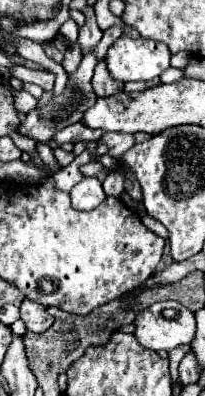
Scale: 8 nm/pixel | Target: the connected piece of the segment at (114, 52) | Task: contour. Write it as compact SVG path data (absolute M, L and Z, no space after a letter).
M121 35L109 47L105 63L107 63L107 69L109 69L113 79L127 83L127 81L147 81L147 79L159 77L169 67L169 59L171 59L171 53L169 53L167 45L163 45L155 39L145 39L145 37L131 39L127 35Z

